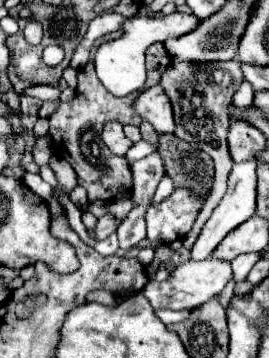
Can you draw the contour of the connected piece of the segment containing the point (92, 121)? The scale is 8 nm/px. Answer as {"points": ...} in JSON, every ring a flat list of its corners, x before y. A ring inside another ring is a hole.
{"points":[[89,60,81,70,79,70,79,86,77,86,77,96,73,102,61,102,59,108,49,116,51,120,51,140,53,140,53,150,57,158,67,160,73,170,77,172,79,184,87,190,89,200,105,200,111,202,121,186,133,186,131,178,131,168,127,160,123,158,111,158,107,152,107,146,101,140,101,130,105,122,117,120,121,124,141,124,143,120,133,112,131,104,135,100,135,94,117,98,111,92,101,86,99,78,95,76,95,70,91,70,93,60]]}

